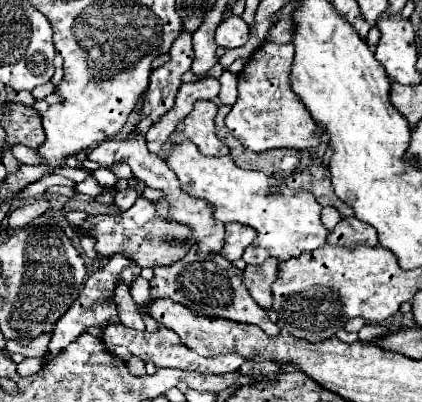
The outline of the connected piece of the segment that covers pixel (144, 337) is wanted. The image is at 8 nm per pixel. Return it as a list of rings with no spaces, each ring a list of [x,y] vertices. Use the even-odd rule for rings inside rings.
[[[110,322],[106,328],[104,328],[104,336],[102,336],[104,344],[110,348],[110,346],[116,346],[116,344],[122,344],[126,346],[132,354],[140,356],[142,360],[146,362],[154,362],[158,368],[180,368],[180,370],[194,370],[194,372],[204,372],[204,374],[226,374],[226,372],[232,372],[232,370],[238,370],[242,364],[244,364],[244,356],[240,354],[220,354],[220,356],[200,356],[196,354],[192,348],[184,346],[180,342],[180,338],[170,330],[170,328],[164,328],[164,326],[158,326],[154,332],[148,332],[148,330],[132,330],[132,328],[126,328],[124,324],[116,324],[116,322]]]

